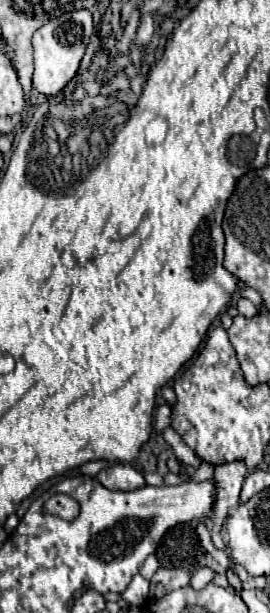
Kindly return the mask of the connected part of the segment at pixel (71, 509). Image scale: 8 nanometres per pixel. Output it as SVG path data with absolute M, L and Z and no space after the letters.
M55 494L44 505L44 512L59 516L65 520L73 520L79 514L79 504L68 495Z

